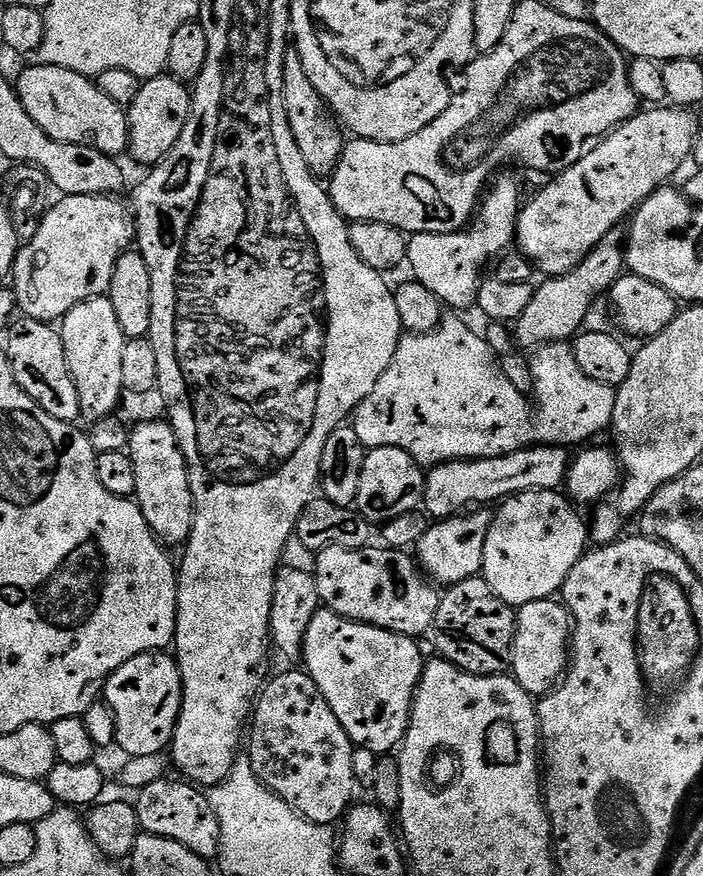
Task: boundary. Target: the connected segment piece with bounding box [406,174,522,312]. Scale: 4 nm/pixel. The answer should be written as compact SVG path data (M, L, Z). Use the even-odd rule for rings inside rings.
M508 174L499 175L495 182L487 189L478 206L476 215L467 228L450 233L413 233L408 239L407 265L410 266L411 275L426 286L431 293L441 300L449 309L464 312L466 308L472 308L476 303L477 290L482 278L481 270L489 260L493 261L502 253L505 253L515 241L517 218L522 207L520 190L517 182Z

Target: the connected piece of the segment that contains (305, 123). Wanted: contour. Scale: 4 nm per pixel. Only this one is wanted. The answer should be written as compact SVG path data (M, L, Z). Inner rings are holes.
M294 50L284 53L282 94L290 130L294 134L294 142L298 142L298 150L302 150L302 158L306 158L306 166L317 178L331 177L344 153L346 132L328 103L322 98L322 94L314 90L314 82L306 78L306 70L302 70L302 58Z

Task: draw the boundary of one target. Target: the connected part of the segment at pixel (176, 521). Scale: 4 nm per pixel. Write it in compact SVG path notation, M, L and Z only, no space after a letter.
M148 420L131 429L127 451L134 462L134 478L136 479L136 505L142 510L150 530L165 546L183 546L187 544L194 518L196 503L190 490L188 464L176 442L176 431L171 423L160 420Z

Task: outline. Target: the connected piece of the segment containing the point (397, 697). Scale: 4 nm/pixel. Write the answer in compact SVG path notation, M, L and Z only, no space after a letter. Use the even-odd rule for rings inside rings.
M325 607L311 619L304 640L303 671L322 690L322 698L330 702L334 718L342 722L356 748L392 754L404 743L412 700L426 663L426 656L416 644L413 637L346 620Z

